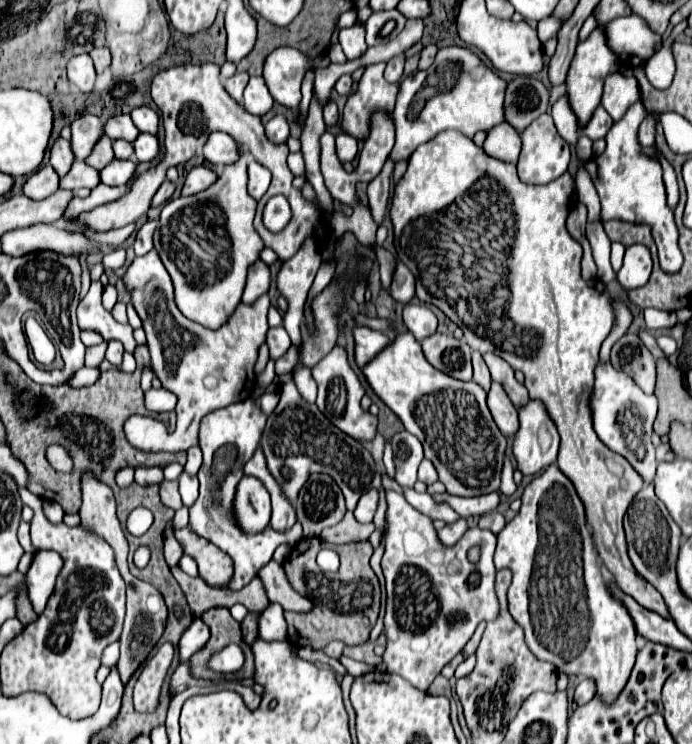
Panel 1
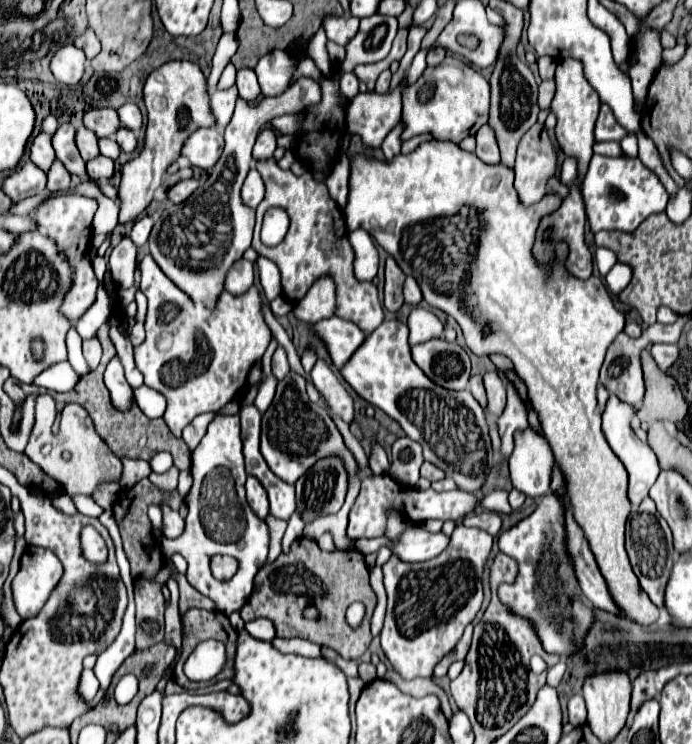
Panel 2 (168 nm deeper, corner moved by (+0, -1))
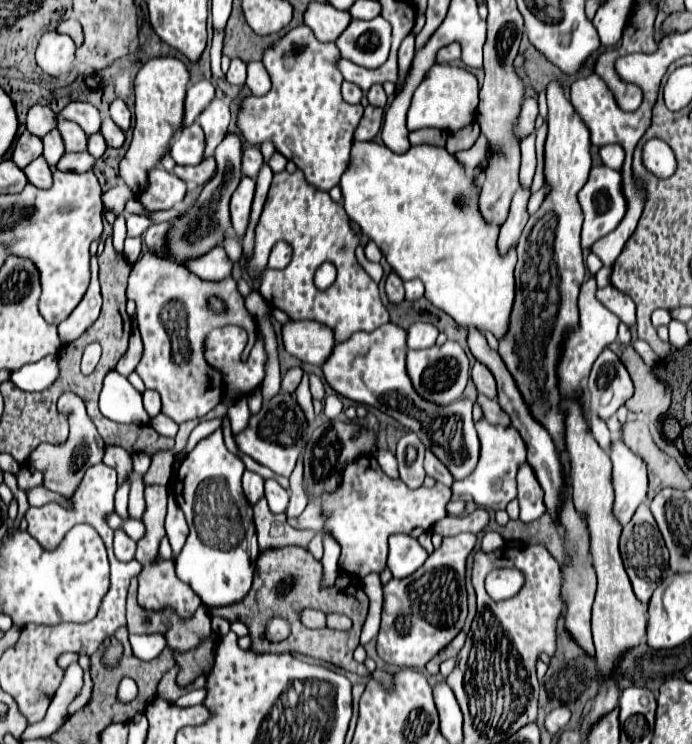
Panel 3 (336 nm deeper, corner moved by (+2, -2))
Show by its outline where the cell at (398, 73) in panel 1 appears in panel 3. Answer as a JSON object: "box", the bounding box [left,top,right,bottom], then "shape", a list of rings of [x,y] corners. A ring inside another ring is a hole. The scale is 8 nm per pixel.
{"box":[367,84,387,106],"shape":[[[373,84],[371,90],[367,92],[367,98],[369,98],[369,104],[373,104],[373,106],[385,106],[387,104],[387,96],[385,96],[385,90],[381,84]]]}

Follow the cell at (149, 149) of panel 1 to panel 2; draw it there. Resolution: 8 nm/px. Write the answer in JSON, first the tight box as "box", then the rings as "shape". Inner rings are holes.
{"box":[115,127,137,153],"shape":[[[119,127],[117,133],[115,133],[115,139],[117,139],[119,147],[121,147],[125,153],[131,153],[131,151],[135,149],[135,145],[137,145],[137,137],[135,137],[133,131],[127,129],[127,127]]]}

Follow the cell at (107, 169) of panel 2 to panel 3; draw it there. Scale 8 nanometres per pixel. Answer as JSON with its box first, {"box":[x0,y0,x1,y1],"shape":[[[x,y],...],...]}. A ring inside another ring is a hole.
{"box":[57,152,95,172],"shape":[[[65,152],[57,164],[61,172],[85,172],[85,170],[93,170],[93,166],[95,166],[95,158],[87,152],[79,152],[79,154]]]}

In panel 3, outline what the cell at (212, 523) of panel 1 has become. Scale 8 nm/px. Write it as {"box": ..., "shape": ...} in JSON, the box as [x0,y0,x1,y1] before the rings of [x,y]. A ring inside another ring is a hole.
{"box":[175,428,259,608],"shape":[[[223,428],[203,438],[183,460],[177,470],[179,508],[185,512],[191,528],[187,542],[175,560],[177,576],[193,588],[193,592],[211,608],[231,606],[241,602],[253,580],[255,562],[259,556],[257,532],[253,524],[253,508],[241,490],[245,464],[231,454],[223,442]]]}

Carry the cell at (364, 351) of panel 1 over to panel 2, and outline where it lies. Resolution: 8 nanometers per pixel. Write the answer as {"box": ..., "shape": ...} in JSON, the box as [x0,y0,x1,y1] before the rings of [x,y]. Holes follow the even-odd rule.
{"box":[313,317,365,367],"shape":[[[329,317],[315,323],[313,333],[323,341],[335,367],[343,367],[365,337],[357,325],[351,325],[351,321],[343,321],[339,317]]]}

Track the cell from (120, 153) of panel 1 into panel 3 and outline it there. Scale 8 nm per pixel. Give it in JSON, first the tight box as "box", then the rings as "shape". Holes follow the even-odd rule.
{"box":[87,134,107,158],"shape":[[[91,134],[91,136],[89,136],[87,152],[89,152],[93,158],[101,158],[105,150],[107,150],[107,142],[105,142],[105,138],[101,138],[101,134]]]}

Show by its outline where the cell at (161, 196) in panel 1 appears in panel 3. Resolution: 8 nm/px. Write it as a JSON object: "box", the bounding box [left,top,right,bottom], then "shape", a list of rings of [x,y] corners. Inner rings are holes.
{"box":[173,158,215,186],"shape":[[[205,158],[199,166],[175,166],[173,172],[185,182],[195,182],[197,186],[203,186],[215,172],[215,160]]]}

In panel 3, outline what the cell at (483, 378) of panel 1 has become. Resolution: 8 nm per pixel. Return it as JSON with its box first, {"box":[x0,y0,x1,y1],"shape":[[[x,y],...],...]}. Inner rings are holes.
{"box":[477,396,509,426],"shape":[[[477,396],[477,404],[481,406],[483,410],[483,416],[489,424],[503,424],[503,426],[509,426],[509,416],[501,410],[499,402],[497,400],[489,400],[485,396]]]}

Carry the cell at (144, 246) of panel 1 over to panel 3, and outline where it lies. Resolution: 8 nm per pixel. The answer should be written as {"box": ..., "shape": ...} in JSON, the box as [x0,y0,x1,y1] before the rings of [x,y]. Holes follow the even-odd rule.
{"box":[127,214,151,236],"shape":[[[129,214],[127,216],[127,236],[141,236],[151,226],[151,220],[147,216]]]}

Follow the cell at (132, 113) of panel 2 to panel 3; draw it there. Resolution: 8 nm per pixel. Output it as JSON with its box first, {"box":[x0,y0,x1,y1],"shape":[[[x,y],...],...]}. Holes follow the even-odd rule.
{"box":[111,100,131,132],"shape":[[[113,100],[113,104],[111,104],[111,118],[121,130],[125,130],[125,132],[129,130],[129,126],[131,126],[131,112],[125,106],[123,100]]]}

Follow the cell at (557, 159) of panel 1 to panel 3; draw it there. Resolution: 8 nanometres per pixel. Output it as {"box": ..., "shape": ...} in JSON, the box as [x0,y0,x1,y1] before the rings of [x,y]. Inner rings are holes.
{"box":[497,186,531,254],"shape":[[[519,186],[517,192],[513,194],[513,202],[509,206],[509,216],[507,216],[505,224],[501,226],[501,234],[499,234],[499,242],[497,242],[501,254],[505,254],[511,246],[517,244],[521,230],[525,228],[525,224],[529,220],[529,214],[527,214],[529,196],[531,196],[531,188],[525,188],[525,186]]]}

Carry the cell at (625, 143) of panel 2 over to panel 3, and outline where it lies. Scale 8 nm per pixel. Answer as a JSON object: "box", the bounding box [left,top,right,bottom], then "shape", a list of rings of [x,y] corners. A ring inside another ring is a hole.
{"box":[599,144,625,170],"shape":[[[607,144],[599,150],[599,156],[605,166],[609,166],[613,170],[621,170],[621,162],[625,160],[625,150],[621,150],[621,146],[617,146],[617,144]]]}

